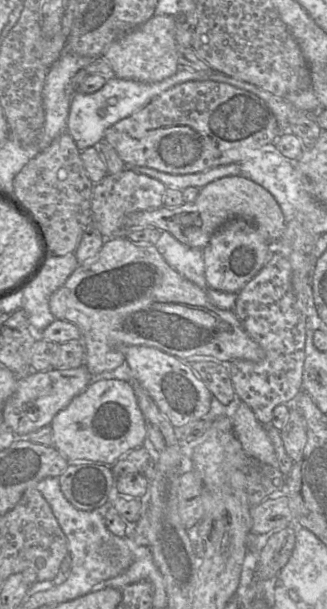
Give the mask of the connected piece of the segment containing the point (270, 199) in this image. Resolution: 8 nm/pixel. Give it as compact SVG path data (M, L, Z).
M243 176L214 180L200 188L193 202L184 202L178 207L161 206L131 213L125 217L124 225L127 233L144 227L167 231L181 243L202 250L223 224L238 217L252 222L270 244L277 242L285 229L286 220L274 197L261 185Z

